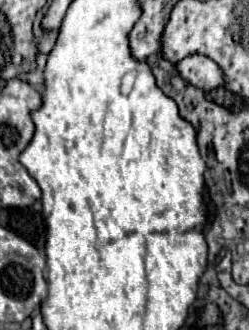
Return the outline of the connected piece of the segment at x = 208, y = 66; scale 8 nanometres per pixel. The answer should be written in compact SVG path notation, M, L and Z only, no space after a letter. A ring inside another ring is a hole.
M193 54L191 58L183 58L183 62L177 62L177 66L183 78L187 78L193 86L199 86L201 90L209 92L225 84L223 70L207 56Z

